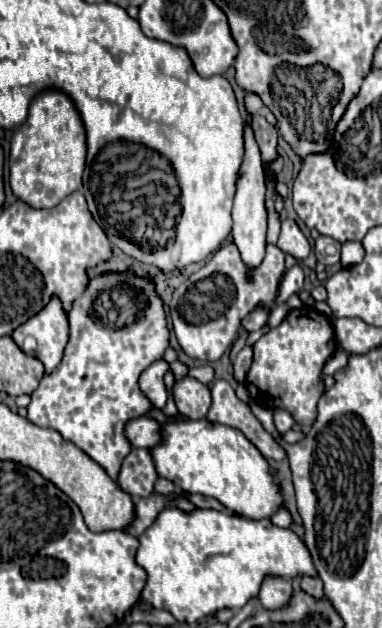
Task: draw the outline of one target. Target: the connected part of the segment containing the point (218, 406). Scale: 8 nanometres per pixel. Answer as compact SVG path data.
M218 380L212 386L212 406L206 416L210 422L218 422L224 426L238 428L268 460L284 460L286 450L278 444L278 440L260 424L260 420L252 414L250 406L242 402L234 388L226 380Z

